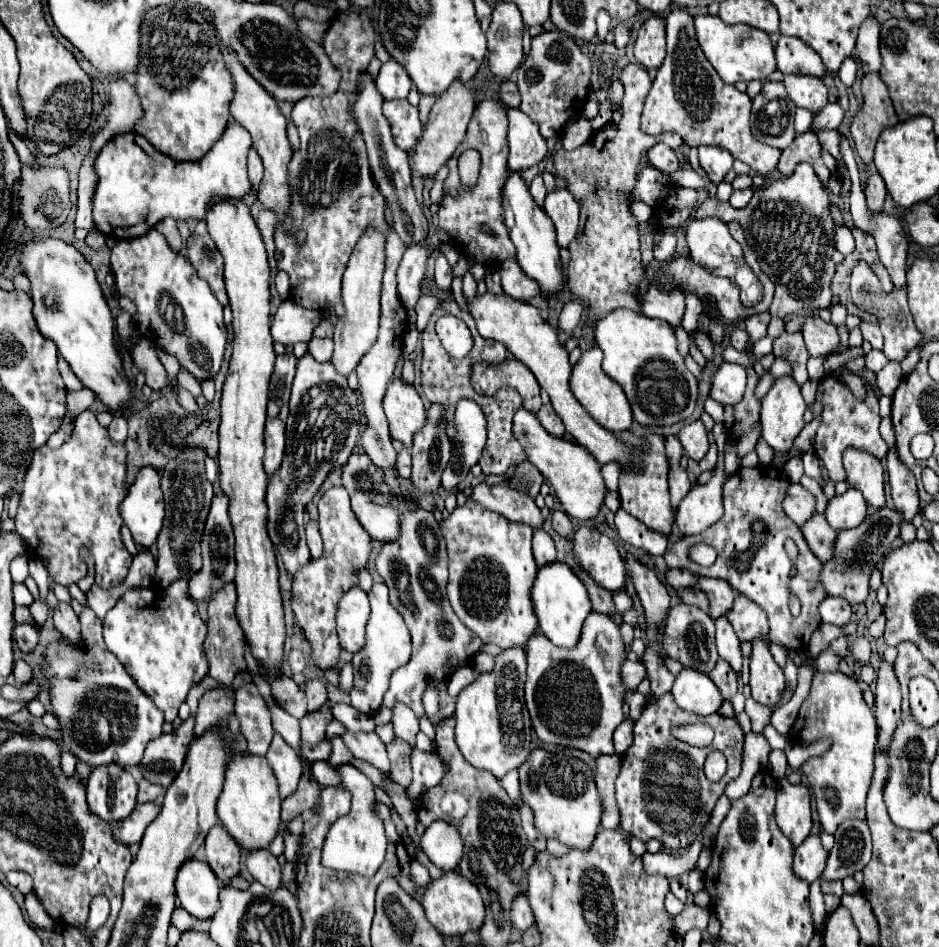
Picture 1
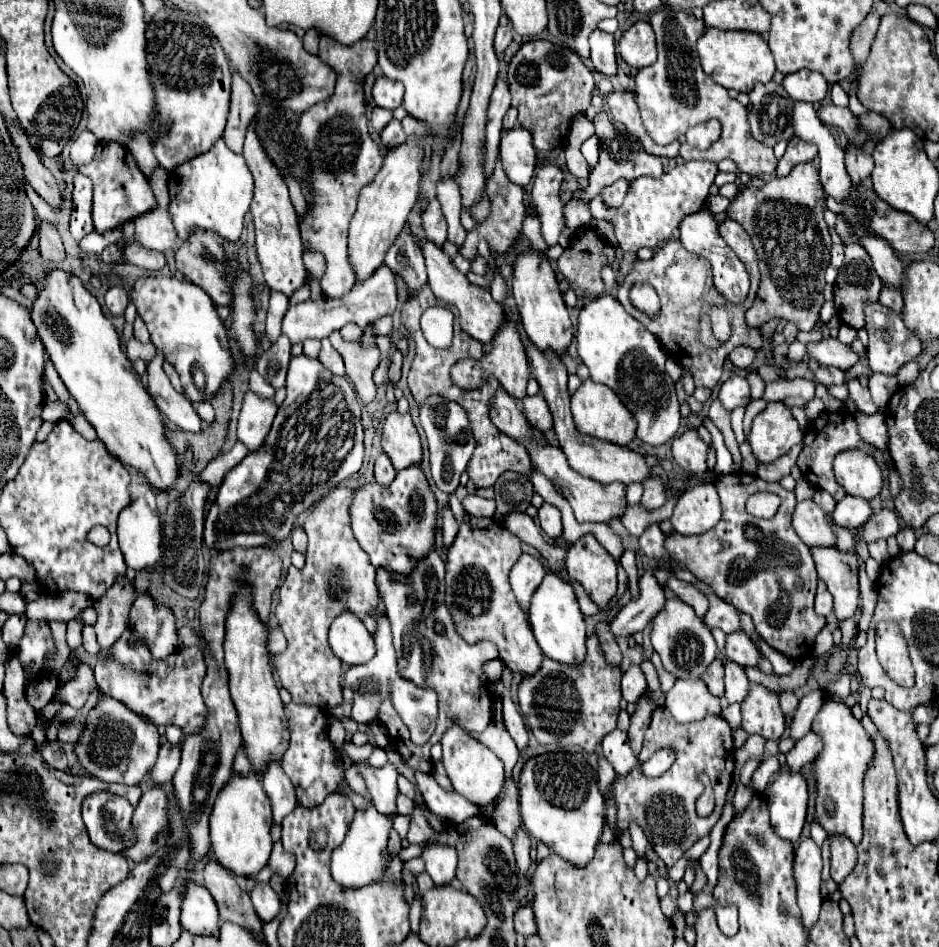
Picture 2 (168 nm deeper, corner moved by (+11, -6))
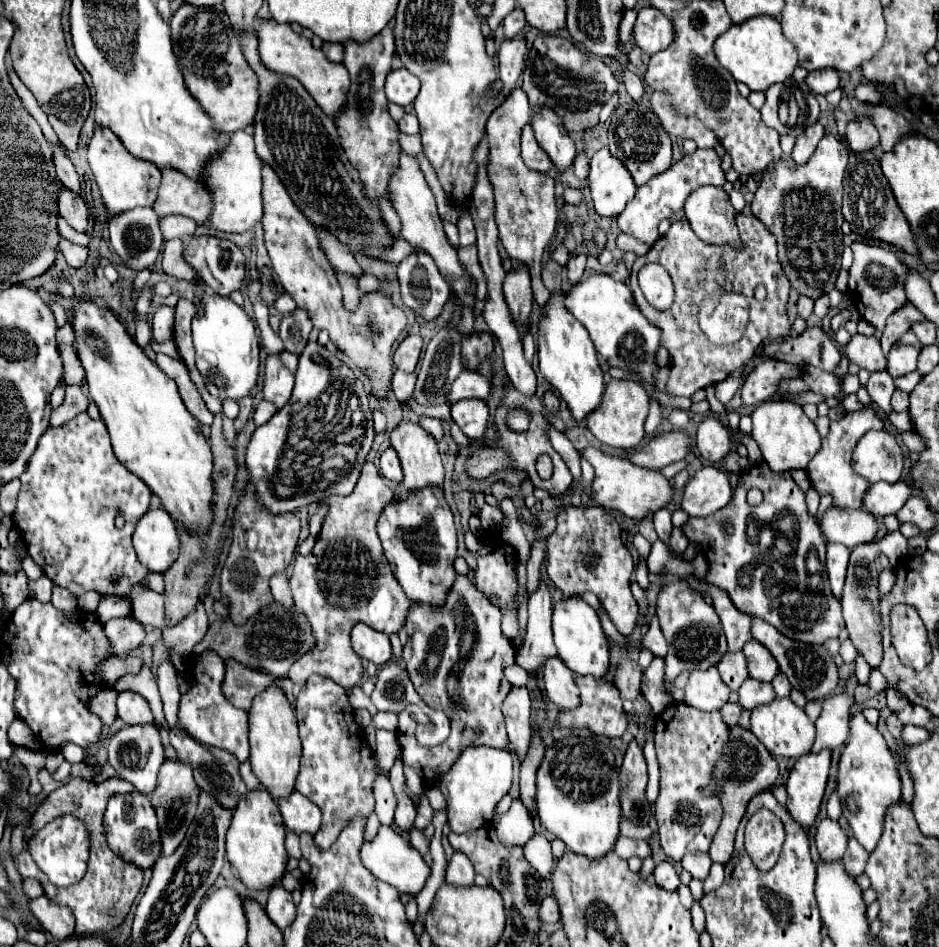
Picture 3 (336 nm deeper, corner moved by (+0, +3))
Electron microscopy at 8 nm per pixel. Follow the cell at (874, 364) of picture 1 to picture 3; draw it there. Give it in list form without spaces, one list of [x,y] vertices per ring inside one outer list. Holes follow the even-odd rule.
[[[890,411],[890,413],[884,413],[886,419],[896,427],[896,429],[912,429],[912,421],[910,421],[910,415],[908,413],[896,413],[896,411]]]

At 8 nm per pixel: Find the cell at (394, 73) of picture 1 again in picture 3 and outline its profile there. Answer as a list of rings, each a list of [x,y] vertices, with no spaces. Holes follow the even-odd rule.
[[[404,67],[390,71],[386,77],[386,97],[396,105],[406,107],[408,103],[412,103],[418,95],[418,89],[420,89],[420,81]]]

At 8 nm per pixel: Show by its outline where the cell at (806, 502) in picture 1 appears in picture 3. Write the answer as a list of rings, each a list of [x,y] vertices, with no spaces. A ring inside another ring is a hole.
[[[828,507],[822,513],[822,517],[820,517],[818,523],[820,523],[822,533],[824,533],[824,537],[826,537],[828,543],[842,543],[846,547],[856,547],[860,543],[872,541],[874,535],[876,535],[876,529],[878,529],[876,527],[876,519],[870,513],[862,511],[862,509],[848,509],[848,511],[844,511],[842,507]]]

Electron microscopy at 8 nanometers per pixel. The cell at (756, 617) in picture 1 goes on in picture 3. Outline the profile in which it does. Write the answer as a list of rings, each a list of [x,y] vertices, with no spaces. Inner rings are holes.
[[[750,639],[744,645],[744,655],[748,661],[750,677],[758,681],[772,681],[774,675],[778,673],[776,659],[772,659],[772,653],[762,643],[756,643],[754,639]]]

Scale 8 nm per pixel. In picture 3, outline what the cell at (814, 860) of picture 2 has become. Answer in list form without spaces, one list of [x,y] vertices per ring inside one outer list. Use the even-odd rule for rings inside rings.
[[[824,819],[816,829],[814,843],[816,843],[816,849],[824,861],[836,861],[846,851],[848,835],[844,833],[844,829],[838,823]]]

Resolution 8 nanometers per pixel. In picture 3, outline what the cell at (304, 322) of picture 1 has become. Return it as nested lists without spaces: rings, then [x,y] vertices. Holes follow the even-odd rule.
[[[364,273],[356,281],[358,281],[358,293],[360,293],[360,297],[364,297],[368,293],[380,291],[380,285],[382,285],[382,281],[376,275],[372,275],[372,273]]]

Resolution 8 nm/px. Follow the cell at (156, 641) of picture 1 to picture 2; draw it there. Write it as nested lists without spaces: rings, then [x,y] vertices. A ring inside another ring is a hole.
[[[129,630],[113,644],[113,654],[99,658],[95,668],[95,682],[103,696],[109,696],[127,706],[137,716],[149,720],[155,726],[177,726],[185,736],[199,734],[207,724],[207,706],[201,698],[201,682],[206,674],[204,656],[196,646],[186,651],[194,659],[197,668],[187,668],[187,656],[183,652],[171,654],[167,660],[153,660],[149,650],[141,642],[131,642]]]

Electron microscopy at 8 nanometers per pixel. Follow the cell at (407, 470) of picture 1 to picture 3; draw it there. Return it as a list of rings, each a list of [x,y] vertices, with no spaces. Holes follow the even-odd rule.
[[[388,447],[382,455],[380,455],[380,469],[384,473],[384,477],[388,477],[394,483],[400,483],[402,479],[402,471],[400,471],[400,459],[396,455],[396,451],[392,451],[392,447]]]

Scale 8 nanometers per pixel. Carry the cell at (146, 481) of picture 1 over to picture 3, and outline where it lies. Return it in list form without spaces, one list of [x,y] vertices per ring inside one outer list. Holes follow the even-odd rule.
[[[152,505],[136,523],[134,549],[148,571],[164,573],[178,557],[178,529],[162,505]]]

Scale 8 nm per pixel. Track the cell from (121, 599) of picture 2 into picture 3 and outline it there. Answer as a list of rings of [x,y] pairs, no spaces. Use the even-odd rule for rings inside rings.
[[[114,617],[102,627],[104,627],[104,635],[108,635],[108,641],[112,647],[112,657],[124,655],[124,653],[140,647],[144,641],[144,629],[132,617]]]

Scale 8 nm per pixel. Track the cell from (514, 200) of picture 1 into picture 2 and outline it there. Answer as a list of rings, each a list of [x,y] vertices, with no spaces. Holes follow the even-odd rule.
[[[521,252],[515,260],[515,276],[513,276],[513,294],[517,302],[517,310],[521,316],[523,330],[533,346],[541,352],[551,350],[557,356],[563,356],[573,342],[573,324],[563,302],[561,290],[557,286],[557,278],[549,260],[537,252]]]

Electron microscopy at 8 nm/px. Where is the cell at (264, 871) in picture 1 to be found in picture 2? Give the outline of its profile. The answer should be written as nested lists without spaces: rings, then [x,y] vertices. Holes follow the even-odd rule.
[[[259,882],[251,890],[251,902],[253,902],[255,912],[257,912],[257,916],[261,918],[263,924],[267,924],[273,918],[277,918],[277,914],[281,910],[281,900],[279,900],[279,896],[275,894],[275,890],[269,884]]]

